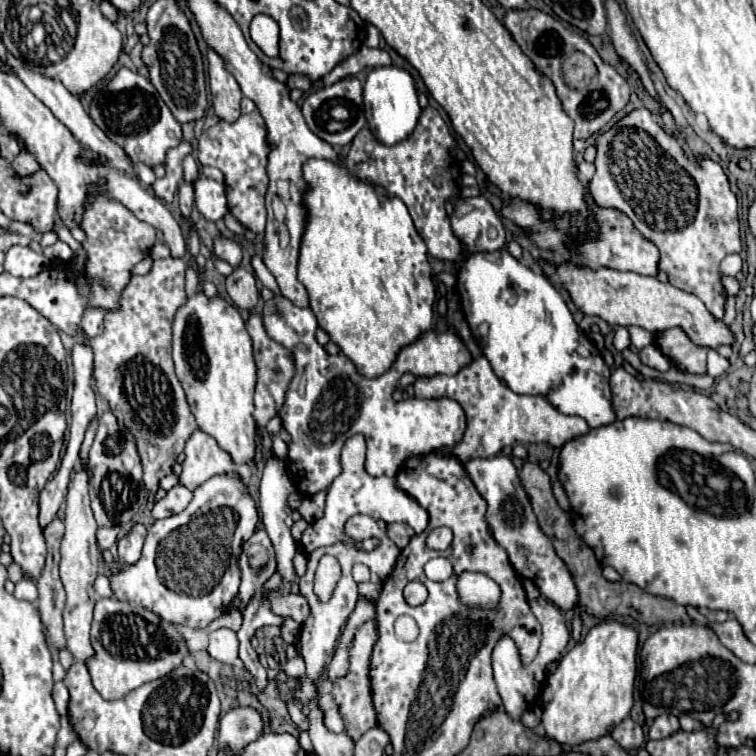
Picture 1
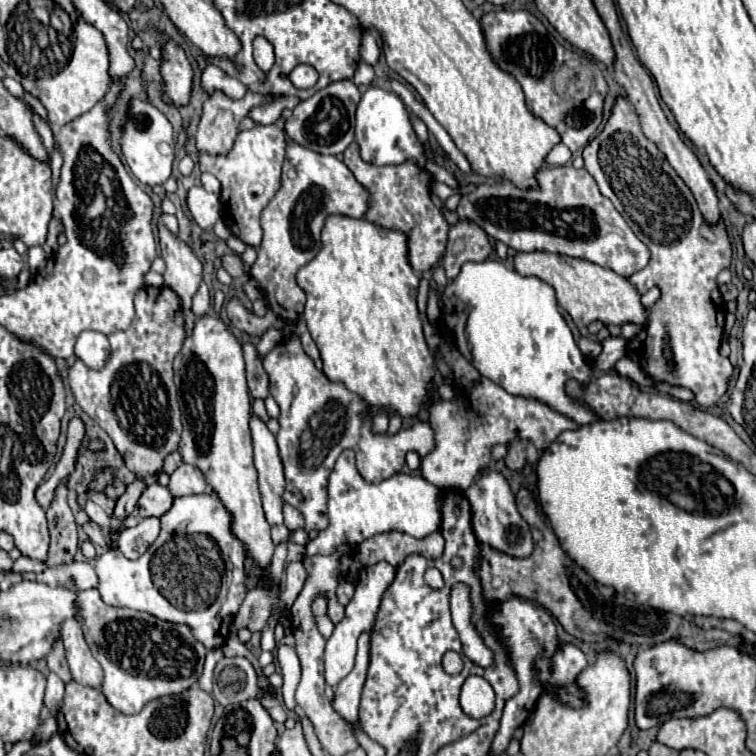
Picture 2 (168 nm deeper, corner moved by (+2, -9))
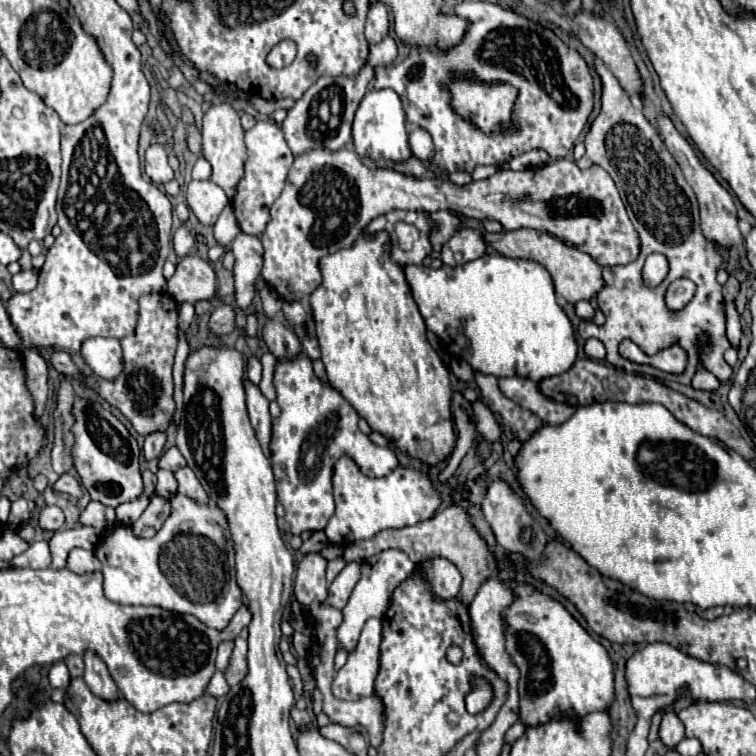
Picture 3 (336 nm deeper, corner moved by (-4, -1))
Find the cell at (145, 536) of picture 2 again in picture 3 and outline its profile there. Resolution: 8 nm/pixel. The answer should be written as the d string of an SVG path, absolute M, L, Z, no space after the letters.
M153 497L143 515L131 525L131 529L137 537L153 537L163 527L163 521L167 517L169 517L169 501L165 497Z

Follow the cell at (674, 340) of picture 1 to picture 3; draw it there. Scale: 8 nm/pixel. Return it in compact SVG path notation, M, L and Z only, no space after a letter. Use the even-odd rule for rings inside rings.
M597 65L597 71L603 81L601 113L593 121L585 137L585 157L577 161L581 169L601 165L615 181L615 187L621 193L621 199L627 207L629 219L633 221L641 237L641 253L637 261L619 267L605 267L605 287L597 295L599 309L605 315L605 325L597 327L593 321L581 321L579 335L583 339L599 339L607 349L607 361L615 367L625 369L627 373L651 375L665 381L677 381L681 385L691 385L693 375L699 367L713 373L719 383L727 383L733 375L733 369L725 363L723 353L729 349L725 337L725 305L721 285L717 283L717 271L723 263L723 257L717 251L717 245L709 241L699 227L699 203L691 185L683 179L683 173L671 153L665 149L655 127L645 119L641 109L633 107L629 95L619 85L615 75L605 67ZM615 125L625 125L629 129L615 129ZM663 253L669 259L669 275L657 285L647 287L643 281L643 263L647 255ZM687 277L697 285L693 299L679 313L669 313L663 301L665 289L675 281ZM707 335L707 345L699 343L699 337ZM623 339L631 339L647 355L669 347L669 343L679 341L689 355L689 365L681 375L669 375L649 365L631 363L619 355L619 345Z

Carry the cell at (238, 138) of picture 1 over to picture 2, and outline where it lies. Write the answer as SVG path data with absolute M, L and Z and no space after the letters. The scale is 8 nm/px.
M255 125L253 129L241 131L235 139L233 149L223 157L199 153L201 171L213 173L221 181L223 221L231 229L231 233L245 245L259 247L261 243L259 215L281 187L283 161L285 161L285 133L277 125Z

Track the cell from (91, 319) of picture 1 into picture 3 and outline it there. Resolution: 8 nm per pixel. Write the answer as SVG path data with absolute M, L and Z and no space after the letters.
M89 337L81 345L81 355L89 369L105 379L115 379L123 369L121 345L115 337Z

